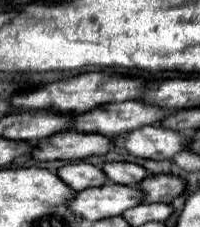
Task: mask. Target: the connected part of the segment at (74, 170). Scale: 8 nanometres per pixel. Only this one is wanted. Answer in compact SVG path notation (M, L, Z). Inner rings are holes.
M67 163L57 171L59 179L67 183L73 191L83 191L89 187L99 187L105 183L105 175L99 167L89 163Z

